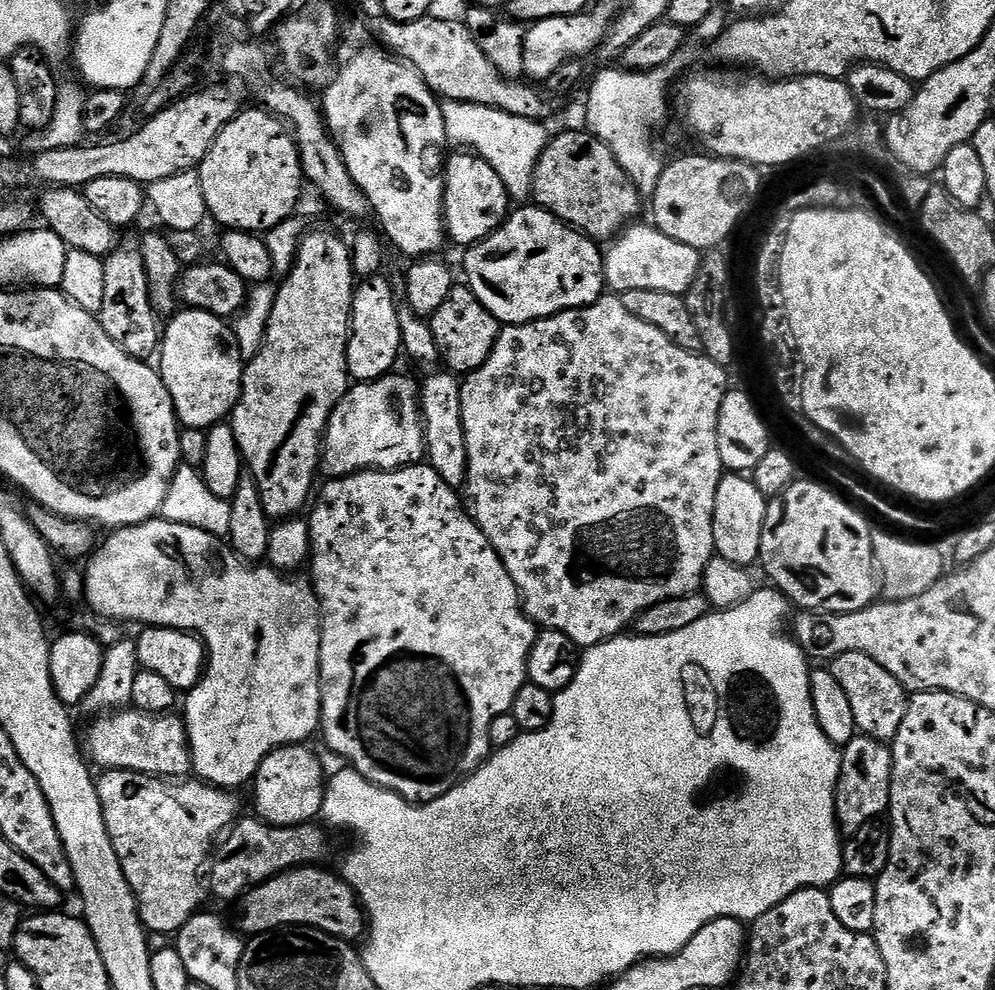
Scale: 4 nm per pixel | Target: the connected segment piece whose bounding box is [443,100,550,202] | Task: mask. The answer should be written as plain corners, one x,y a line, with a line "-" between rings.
457,100
447,101
443,109
448,144
460,150
471,150
475,155
481,156
487,164
494,166
494,174
502,178
502,186
506,186
513,201
527,201
532,196
532,175
536,163
550,139
549,125
539,120
518,118
490,106
463,104

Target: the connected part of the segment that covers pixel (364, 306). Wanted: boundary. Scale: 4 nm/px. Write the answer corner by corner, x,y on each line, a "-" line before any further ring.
381,274
361,279
352,293
352,323
348,330
348,374
356,382
377,380
389,375
395,369
392,367
395,366
396,359
401,359
402,356
400,313
396,296
392,293
392,286
386,276

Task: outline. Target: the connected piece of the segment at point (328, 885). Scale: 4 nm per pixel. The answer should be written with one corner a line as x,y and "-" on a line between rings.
320,866
292,868
280,876
272,876
265,884
248,889
235,901
235,931
251,938
262,932
274,932
293,926
318,928
339,940
356,942
366,932
366,913
356,891
339,875
323,872

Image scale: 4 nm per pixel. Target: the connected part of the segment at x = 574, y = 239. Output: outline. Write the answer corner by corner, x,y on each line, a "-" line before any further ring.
520,206
487,238
471,245
464,256
466,286
494,314
501,325
529,324
531,320
544,320
571,308
584,308
605,295
604,252
597,241
571,228
554,214
537,206

